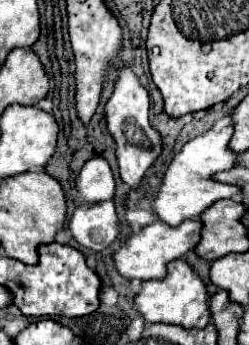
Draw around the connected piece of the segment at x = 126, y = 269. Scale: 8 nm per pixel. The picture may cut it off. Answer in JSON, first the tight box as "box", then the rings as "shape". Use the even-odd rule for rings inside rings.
{"box":[115,220,203,280],"shape":[[[189,220],[183,222],[181,226],[169,226],[165,222],[153,222],[145,226],[139,234],[131,234],[127,242],[115,252],[115,264],[121,276],[127,280],[159,280],[167,276],[167,264],[181,258],[183,254],[191,252],[197,248],[201,242],[201,232],[203,224],[201,220]]]}

